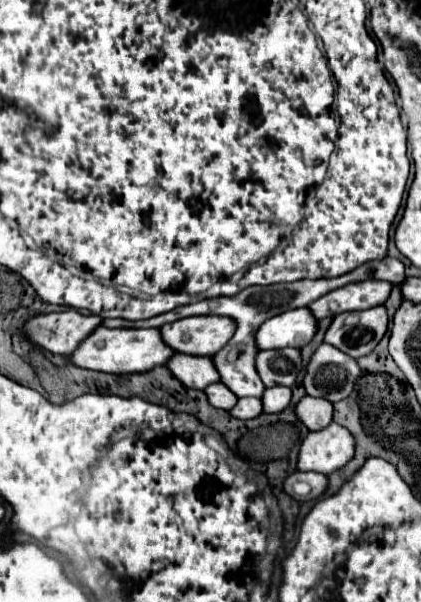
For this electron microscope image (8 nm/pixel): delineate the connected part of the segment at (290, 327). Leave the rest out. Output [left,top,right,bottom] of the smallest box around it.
[257,307,317,349]

